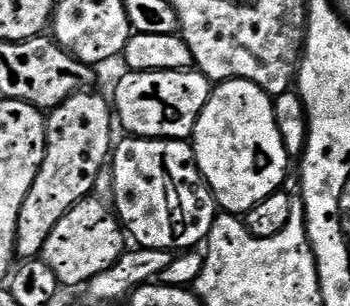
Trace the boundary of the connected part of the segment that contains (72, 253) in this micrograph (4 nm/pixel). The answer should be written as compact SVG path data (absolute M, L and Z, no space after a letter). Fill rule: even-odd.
M90 197L79 201L51 229L51 237L43 245L40 258L51 267L51 273L55 273L58 284L62 288L84 288L99 273L111 269L115 261L127 250L127 235L117 218L114 208L103 205L102 202Z

